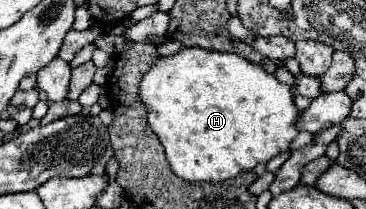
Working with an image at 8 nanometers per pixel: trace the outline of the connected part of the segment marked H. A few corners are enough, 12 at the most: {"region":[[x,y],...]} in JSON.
{"region":[[184,48],[142,78],[172,172],[222,182],[288,152],[292,88]]}

